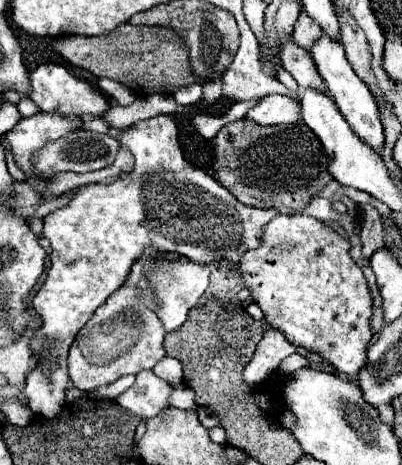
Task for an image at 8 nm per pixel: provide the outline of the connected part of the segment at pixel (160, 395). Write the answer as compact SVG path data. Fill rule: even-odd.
M144 370L136 374L136 382L120 394L116 402L142 420L150 420L170 406L170 394L172 386L166 380L158 378L152 370Z

